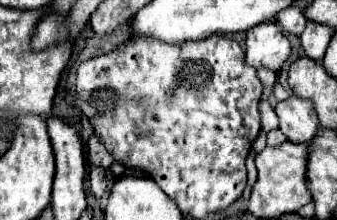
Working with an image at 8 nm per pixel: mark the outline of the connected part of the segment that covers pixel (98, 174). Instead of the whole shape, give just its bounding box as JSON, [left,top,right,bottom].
[90,168,106,200]

